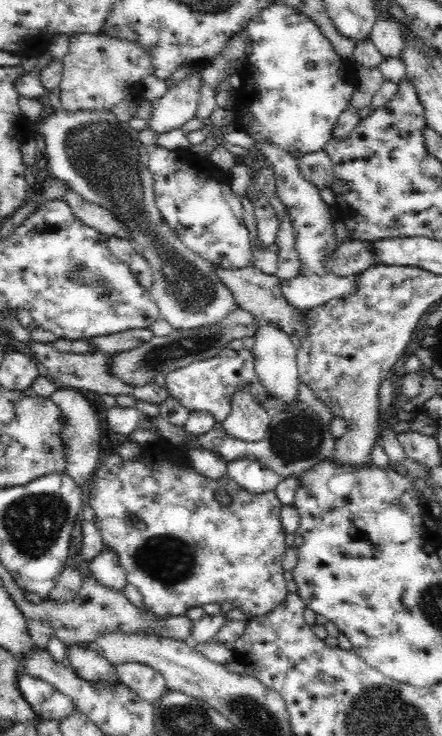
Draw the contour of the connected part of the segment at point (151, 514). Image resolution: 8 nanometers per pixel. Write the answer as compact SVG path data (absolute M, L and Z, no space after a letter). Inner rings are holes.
M149 449L144 451L135 459L122 460L119 453L107 456L101 463L98 464L95 472L94 485L89 490L90 507L96 513L96 522L100 533L102 533L102 540L104 541L104 548L114 549L114 553L118 553L118 560L122 563L122 567L126 571L127 582L134 584L139 590L143 598L143 604L147 606L148 610L154 615L167 617L185 616L189 608L201 607L204 604L232 604L232 608L238 608L246 620L249 622L254 618L266 616L271 610L274 610L278 604L285 600L289 593L286 590L286 581L283 577L282 554L286 552L286 531L282 526L281 509L283 505L281 500L276 496L275 491L264 491L256 494L255 491L249 492L247 489L237 486L236 481L232 480L227 473L222 474L220 478L210 479L198 473L196 468L191 465L191 462L186 458L186 454L176 452L176 467L168 468L166 465L166 454L152 453ZM218 490L227 490L232 498L232 505L222 506L217 502L216 492Z

